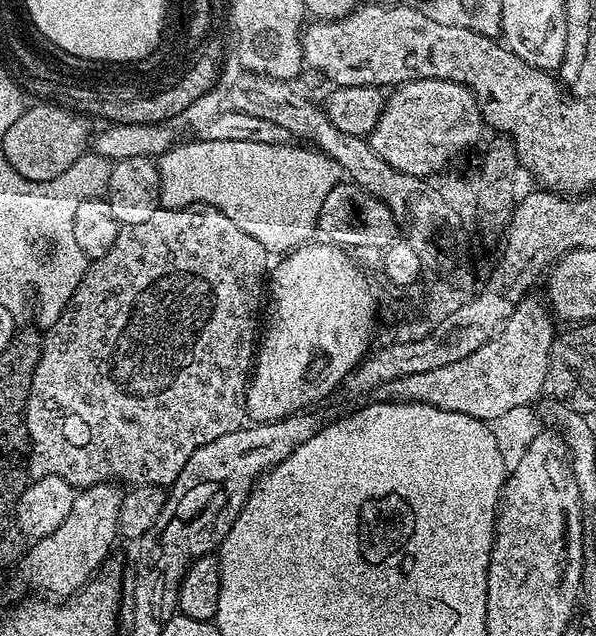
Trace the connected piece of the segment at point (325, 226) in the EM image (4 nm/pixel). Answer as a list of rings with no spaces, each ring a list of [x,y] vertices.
[[[340,181],[333,190],[325,196],[325,201],[319,213],[318,231],[332,245],[338,245],[349,250],[353,248],[377,248],[384,250],[391,246],[399,236],[395,217],[389,208],[379,198],[361,189],[355,183]]]

